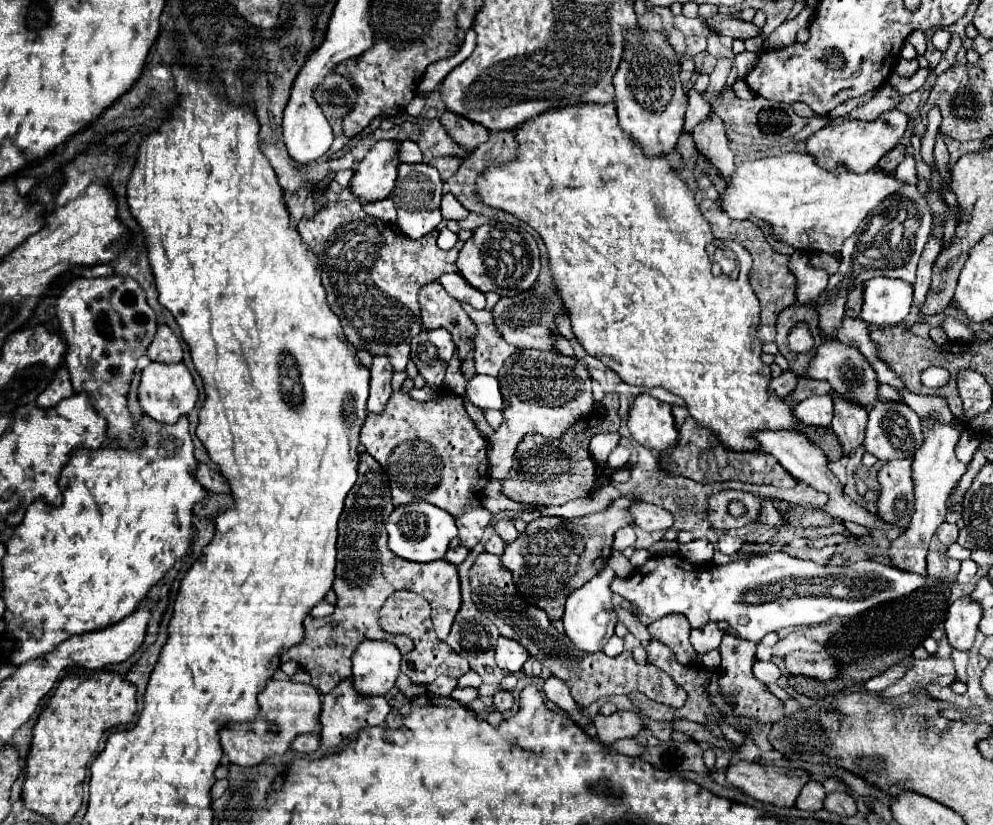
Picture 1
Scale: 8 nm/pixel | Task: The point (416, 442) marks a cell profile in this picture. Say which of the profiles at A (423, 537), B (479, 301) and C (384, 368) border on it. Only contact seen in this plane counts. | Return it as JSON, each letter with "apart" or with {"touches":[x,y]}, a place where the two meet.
{"A":{"touches":[435,506]},"B":"apart","C":{"touches":[384,406]}}

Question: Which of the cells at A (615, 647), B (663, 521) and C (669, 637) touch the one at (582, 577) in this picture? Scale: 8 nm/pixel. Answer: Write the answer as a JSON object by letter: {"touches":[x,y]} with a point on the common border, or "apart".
{"A":"apart","B":{"touches":[631,513]},"C":"apart"}

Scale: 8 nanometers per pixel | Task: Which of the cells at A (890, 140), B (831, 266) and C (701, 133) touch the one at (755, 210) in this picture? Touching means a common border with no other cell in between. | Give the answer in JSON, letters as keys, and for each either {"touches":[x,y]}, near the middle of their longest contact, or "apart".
{"A":{"touches":[837,167]},"B":{"touches":[824,252]},"C":{"touches":[733,170]}}

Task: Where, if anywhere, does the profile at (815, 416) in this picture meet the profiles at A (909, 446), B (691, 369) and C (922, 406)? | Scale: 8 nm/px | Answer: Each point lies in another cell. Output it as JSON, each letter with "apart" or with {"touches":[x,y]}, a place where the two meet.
{"A":"apart","B":{"touches":[794,417]},"C":"apart"}

